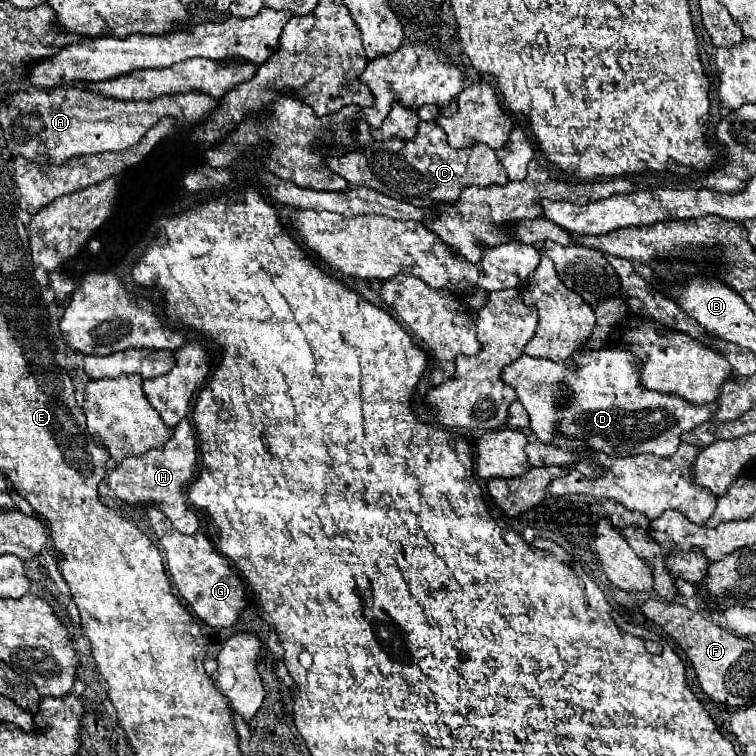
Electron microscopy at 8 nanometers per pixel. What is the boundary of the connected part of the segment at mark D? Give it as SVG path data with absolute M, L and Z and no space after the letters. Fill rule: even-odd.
M582 349L572 355L574 367L566 363L556 363L550 359L536 359L522 355L516 363L502 369L502 381L510 385L518 401L530 415L532 433L546 445L554 443L554 433L568 435L568 439L584 441L594 451L602 451L606 455L630 457L642 453L654 453L658 457L670 457L676 453L680 445L680 435L692 431L694 427L712 419L716 411L714 405L690 405L682 401L678 395L662 395L656 391L646 391L640 385L640 363L632 353L622 349ZM562 395L568 395L568 401L562 403Z

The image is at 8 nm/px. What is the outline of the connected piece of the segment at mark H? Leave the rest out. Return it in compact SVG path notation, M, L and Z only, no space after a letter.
M182 419L174 427L172 439L162 449L150 449L148 453L140 457L126 457L120 467L116 467L108 479L110 489L128 503L146 503L150 499L162 501L160 505L154 505L156 509L162 509L164 515L172 521L174 529L186 535L194 535L198 531L198 515L188 501L186 495L186 481L192 481L196 473L196 443L194 443L194 431L188 419Z

